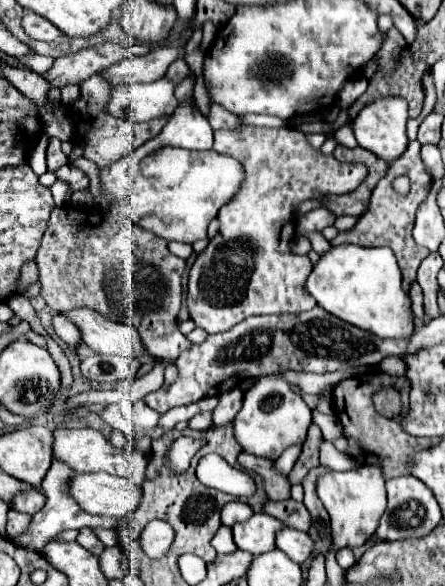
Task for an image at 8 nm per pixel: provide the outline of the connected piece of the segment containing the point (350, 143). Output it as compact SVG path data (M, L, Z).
M341 126L341 128L333 134L333 138L335 138L339 144L347 146L347 148L355 148L355 146L357 146L357 140L355 140L353 130L351 130L349 126Z

